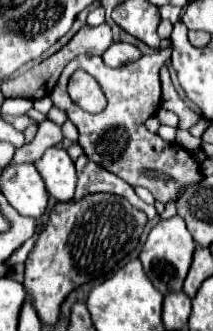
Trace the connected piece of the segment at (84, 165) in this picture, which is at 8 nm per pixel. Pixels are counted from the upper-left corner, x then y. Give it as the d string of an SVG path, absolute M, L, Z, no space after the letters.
M81 155L75 161L75 167L77 167L77 191L75 191L75 197L71 201L79 201L79 199L83 199L89 193L113 193L113 195L125 197L127 201L133 203L133 207L145 211L145 215L149 219L155 219L157 217L155 207L143 203L135 195L135 191L133 191L133 187L129 183L125 183L119 177L115 177L113 173L105 173L103 167L95 165L85 155Z

